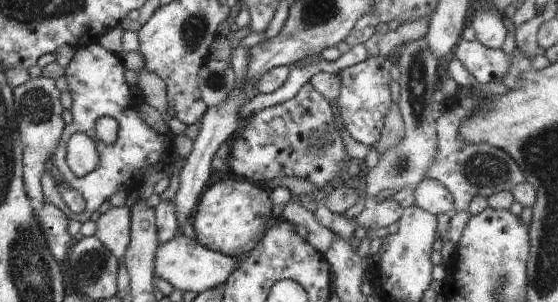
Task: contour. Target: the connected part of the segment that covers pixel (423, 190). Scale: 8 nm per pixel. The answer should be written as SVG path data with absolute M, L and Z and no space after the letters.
M436 179L422 180L415 189L415 205L434 214L453 213L453 197Z

